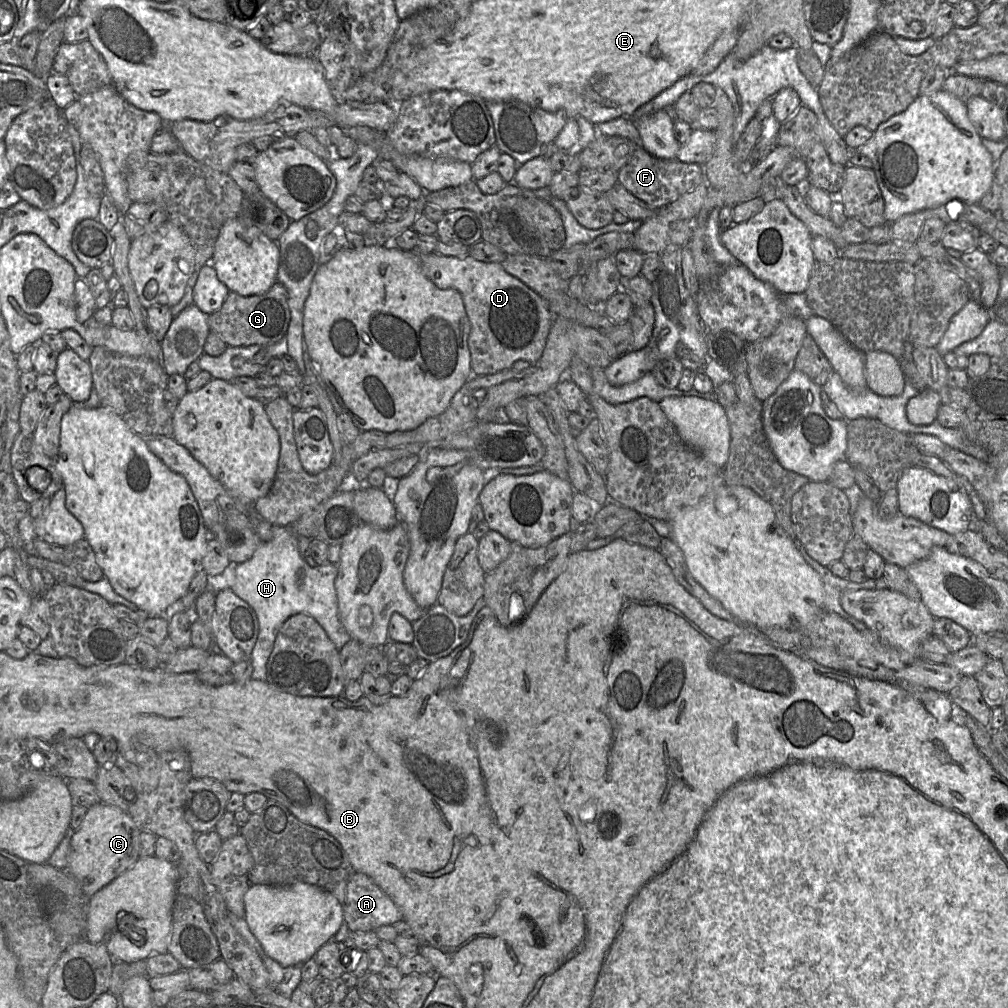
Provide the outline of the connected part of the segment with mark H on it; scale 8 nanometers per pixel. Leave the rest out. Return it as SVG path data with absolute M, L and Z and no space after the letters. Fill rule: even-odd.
M274 526L270 541L262 542L248 560L235 564L232 590L255 611L259 624L257 640L251 653L252 679L266 680L266 664L272 652L277 632L290 616L304 613L312 616L324 629L328 638L340 650L350 639L338 613L334 586L338 564L325 563L309 566L299 553L298 537L290 526ZM303 569L298 577L298 570Z

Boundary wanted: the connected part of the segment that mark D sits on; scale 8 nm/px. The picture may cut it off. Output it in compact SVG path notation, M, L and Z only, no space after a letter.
M416 252L430 280L441 289L456 289L462 296L471 323L468 344L472 375L496 374L513 369L518 360L536 363L541 358L555 320L545 298L507 273L502 263Z

